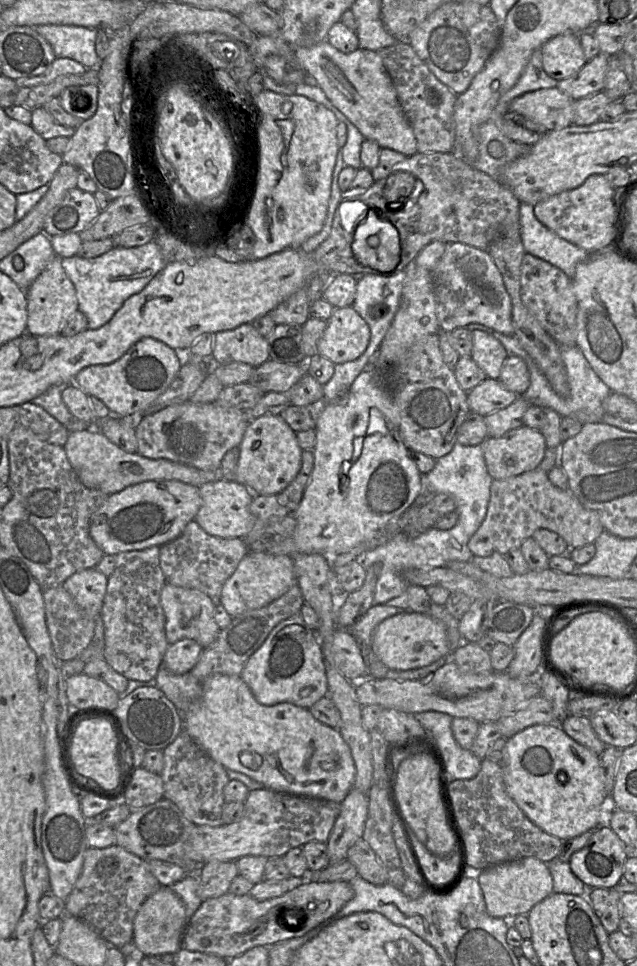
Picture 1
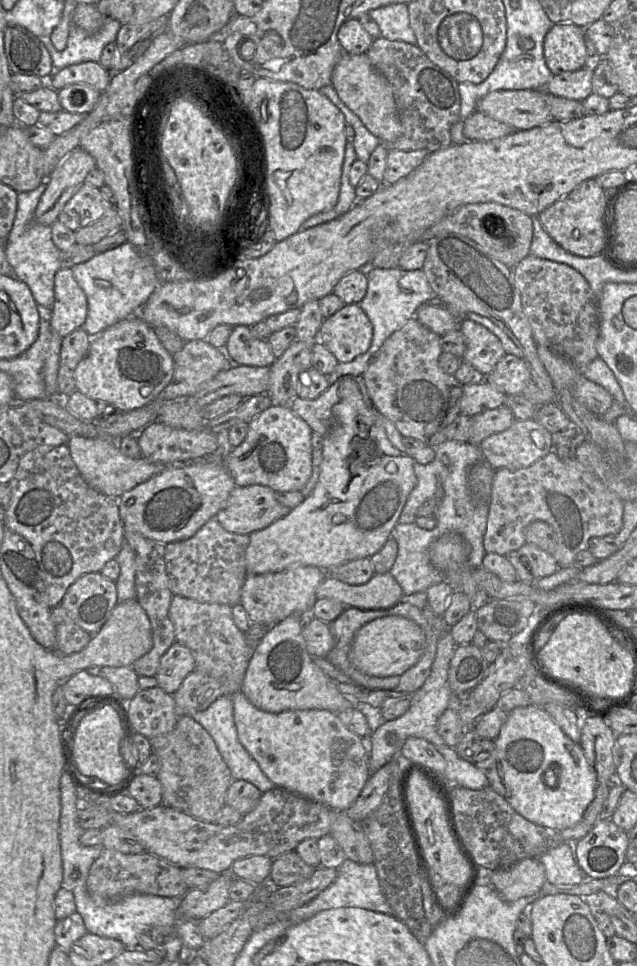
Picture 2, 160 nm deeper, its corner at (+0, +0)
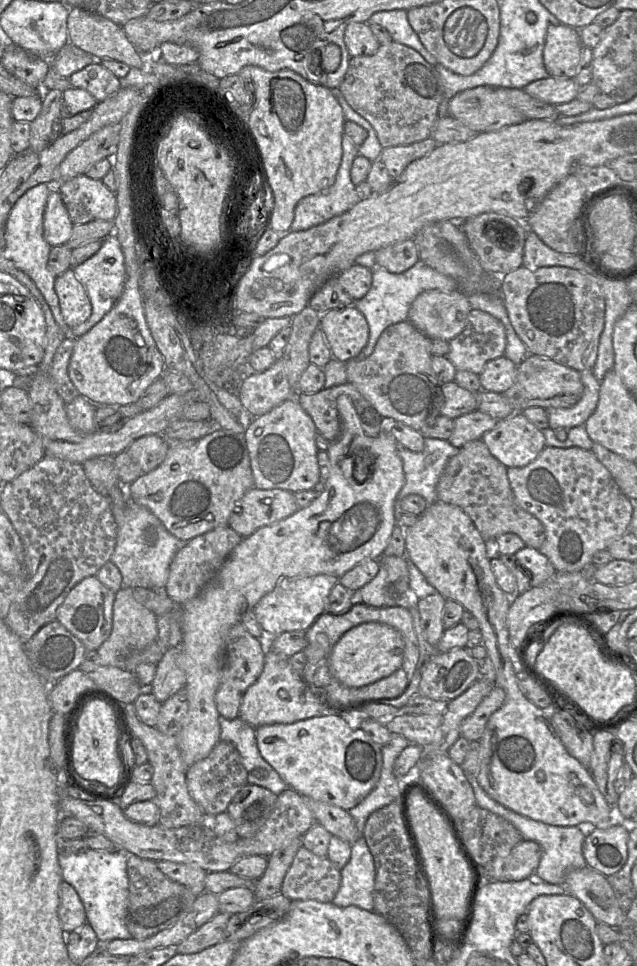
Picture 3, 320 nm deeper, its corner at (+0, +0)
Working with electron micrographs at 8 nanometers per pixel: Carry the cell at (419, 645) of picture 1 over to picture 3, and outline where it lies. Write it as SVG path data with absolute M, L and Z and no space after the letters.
M367 622L351 628L342 635L328 657L328 667L340 683L348 687L362 687L401 668L403 652L404 640L396 629L377 622Z

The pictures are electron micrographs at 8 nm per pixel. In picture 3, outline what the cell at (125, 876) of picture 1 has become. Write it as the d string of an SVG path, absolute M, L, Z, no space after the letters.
M156 861L158 868L169 879L180 883L196 896L200 895L205 889L205 878L207 872L195 864L176 863L171 861Z

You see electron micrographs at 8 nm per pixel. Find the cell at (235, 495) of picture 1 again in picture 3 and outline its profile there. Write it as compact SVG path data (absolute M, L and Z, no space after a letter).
M283 489L248 490L229 517L228 525L243 538L299 509L294 494Z

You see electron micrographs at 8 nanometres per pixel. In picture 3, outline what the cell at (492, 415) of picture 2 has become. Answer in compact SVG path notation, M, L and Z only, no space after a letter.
M479 410L456 417L453 419L453 431L448 441L451 445L461 448L470 441L481 439L486 432L495 427L497 421Z

